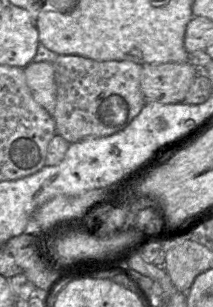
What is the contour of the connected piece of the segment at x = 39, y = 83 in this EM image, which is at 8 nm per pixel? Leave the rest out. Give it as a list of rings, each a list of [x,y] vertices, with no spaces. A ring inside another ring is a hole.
[[[31,62],[24,68],[24,73],[34,100],[53,117],[57,102],[53,63]]]

